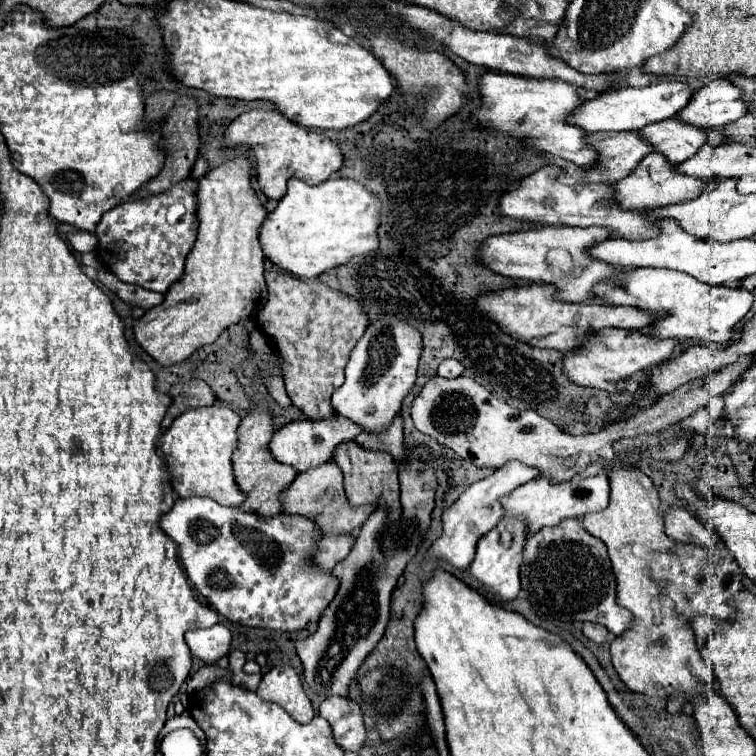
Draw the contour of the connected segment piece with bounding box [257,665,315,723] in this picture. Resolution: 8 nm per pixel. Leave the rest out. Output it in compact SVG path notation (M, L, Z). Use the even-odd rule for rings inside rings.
M289 665L273 667L267 671L257 687L257 695L265 701L281 705L299 723L309 723L315 717L311 701L303 691L303 683L297 671Z

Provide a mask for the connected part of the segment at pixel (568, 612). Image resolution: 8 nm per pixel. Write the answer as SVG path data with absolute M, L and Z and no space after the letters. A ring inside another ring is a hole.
M565 519L563 523L555 527L543 527L537 533L527 537L527 545L523 551L523 567L521 567L521 589L527 593L529 603L545 613L551 615L563 623L575 623L575 621L595 621L605 625L615 637L621 635L625 629L631 627L633 619L631 613L617 605L615 601L615 575L611 569L611 561L607 557L607 547L601 539L589 535L579 519Z

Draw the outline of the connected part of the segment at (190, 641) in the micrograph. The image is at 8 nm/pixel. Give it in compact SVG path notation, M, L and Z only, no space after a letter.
M217 623L207 629L193 629L185 633L185 641L195 657L213 665L219 657L227 655L231 645L231 633L225 625Z

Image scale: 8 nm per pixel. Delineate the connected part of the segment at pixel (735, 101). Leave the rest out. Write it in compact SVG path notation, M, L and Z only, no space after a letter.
M717 79L693 93L687 107L679 111L679 119L701 129L723 129L723 125L747 113L741 95L743 91L739 87L731 85L727 79Z

